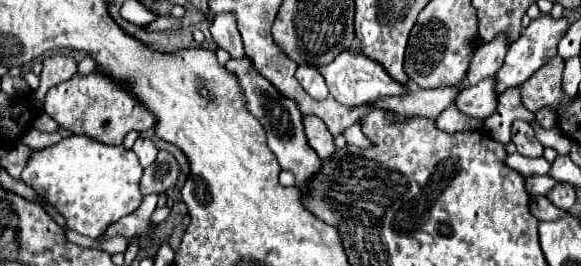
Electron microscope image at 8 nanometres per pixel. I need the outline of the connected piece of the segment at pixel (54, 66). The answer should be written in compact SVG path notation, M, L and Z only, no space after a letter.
M54 54L44 58L44 68L40 74L40 88L38 88L38 102L44 102L46 90L52 88L54 84L66 82L76 74L76 60L68 54Z

